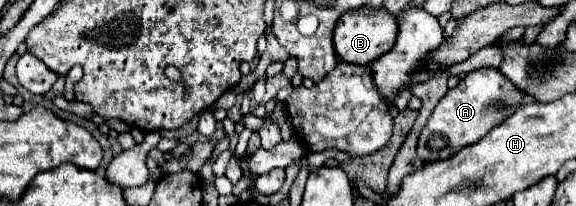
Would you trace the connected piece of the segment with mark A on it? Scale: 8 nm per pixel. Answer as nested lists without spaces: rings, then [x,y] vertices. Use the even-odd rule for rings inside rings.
[[[480,68],[468,72],[456,88],[450,89],[438,102],[428,118],[420,138],[418,138],[418,156],[424,162],[448,160],[460,148],[476,144],[486,132],[506,120],[510,116],[508,108],[516,108],[524,100],[524,92],[520,92],[500,70],[496,68]]]

